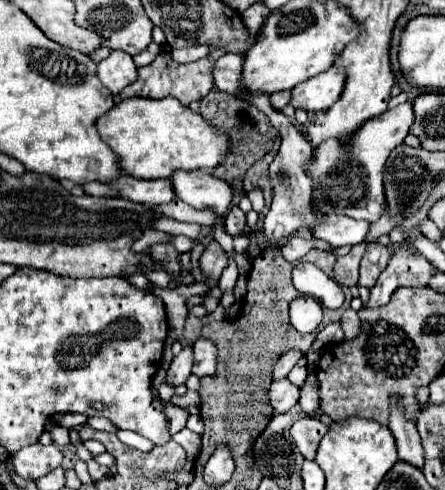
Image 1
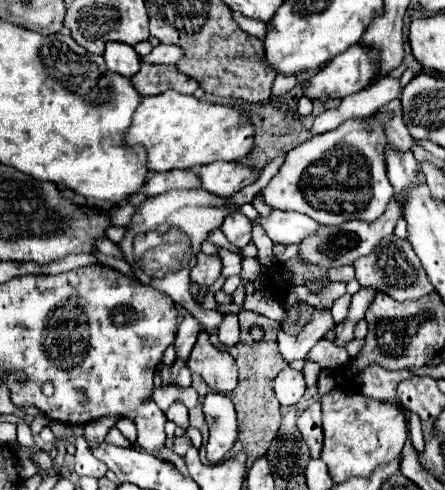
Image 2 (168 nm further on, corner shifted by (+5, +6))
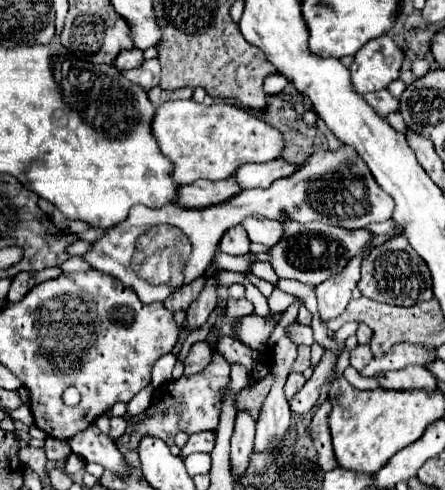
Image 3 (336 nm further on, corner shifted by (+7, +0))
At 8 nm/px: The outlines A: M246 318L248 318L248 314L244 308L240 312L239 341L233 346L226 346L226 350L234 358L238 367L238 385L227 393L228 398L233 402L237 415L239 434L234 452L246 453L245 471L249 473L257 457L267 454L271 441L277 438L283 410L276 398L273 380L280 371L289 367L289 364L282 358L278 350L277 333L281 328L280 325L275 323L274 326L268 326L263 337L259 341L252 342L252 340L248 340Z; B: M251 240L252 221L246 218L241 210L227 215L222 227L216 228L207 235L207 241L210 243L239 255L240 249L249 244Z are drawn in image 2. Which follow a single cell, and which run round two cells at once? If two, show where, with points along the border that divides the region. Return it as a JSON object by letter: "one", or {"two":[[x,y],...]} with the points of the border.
{"A":"one","B":{"two":[[221,228],[226,239],[239,249]]}}

